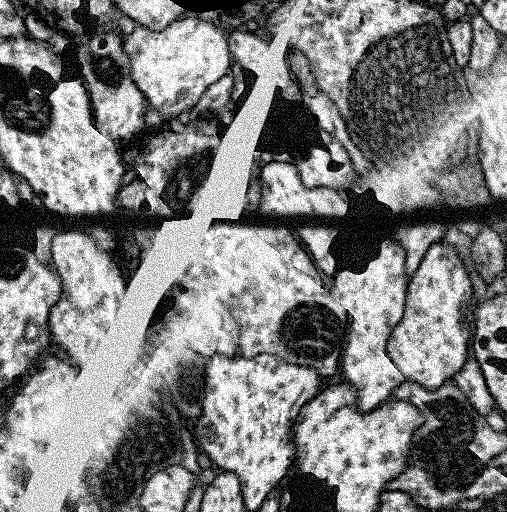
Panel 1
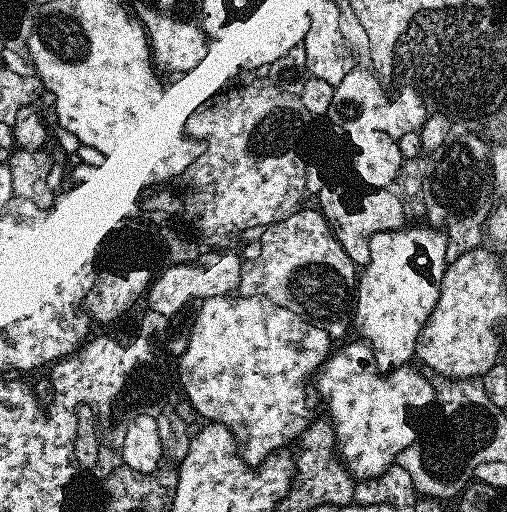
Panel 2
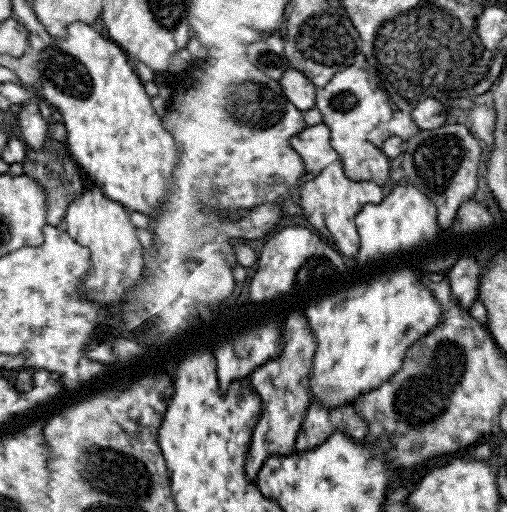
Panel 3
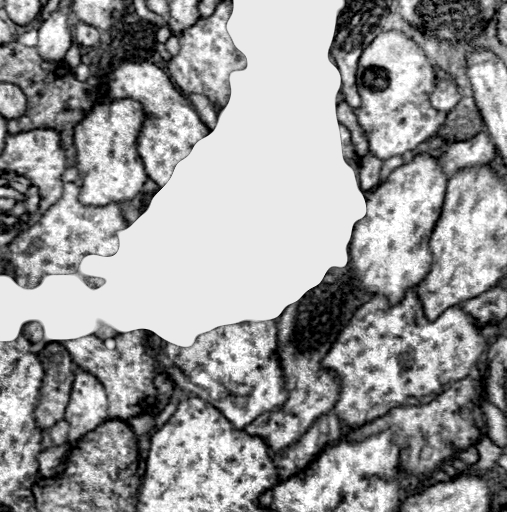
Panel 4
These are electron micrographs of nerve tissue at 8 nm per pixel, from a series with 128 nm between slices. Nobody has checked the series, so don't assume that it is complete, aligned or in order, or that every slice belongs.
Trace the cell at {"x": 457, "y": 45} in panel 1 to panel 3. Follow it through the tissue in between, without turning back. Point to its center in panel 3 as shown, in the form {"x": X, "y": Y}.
{"x": 496, "y": 23}

